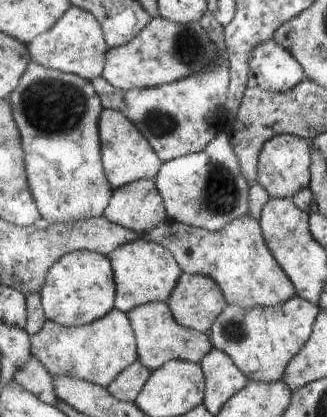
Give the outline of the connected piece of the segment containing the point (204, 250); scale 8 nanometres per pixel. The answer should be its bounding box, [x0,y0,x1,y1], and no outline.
[143,215,298,309]

